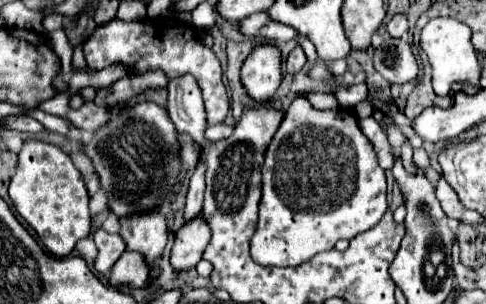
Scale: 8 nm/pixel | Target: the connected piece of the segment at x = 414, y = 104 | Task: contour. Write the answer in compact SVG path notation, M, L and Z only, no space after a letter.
M422 75L422 77L416 81L412 93L410 93L408 99L406 99L404 113L406 113L406 117L410 119L410 117L416 117L416 115L418 115L418 105L420 105L422 109L432 107L432 105L446 107L446 105L448 105L446 101L448 101L448 97L446 97L446 99L436 97L436 93L434 93L434 89L432 89L432 83L430 83L430 75Z

